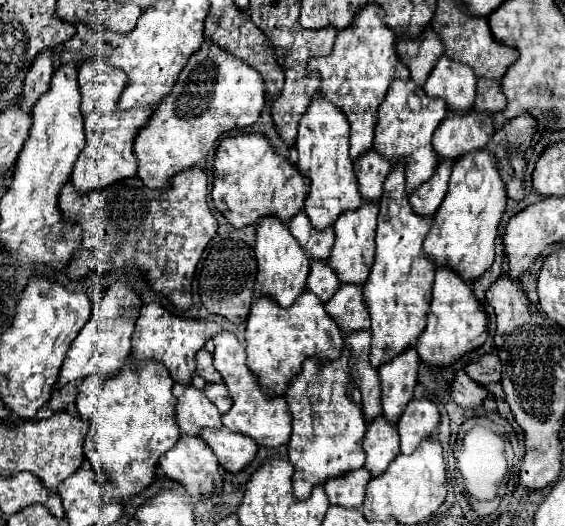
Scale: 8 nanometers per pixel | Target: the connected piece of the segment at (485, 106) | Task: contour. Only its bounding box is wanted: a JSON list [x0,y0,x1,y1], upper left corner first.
[474,77,506,113]

